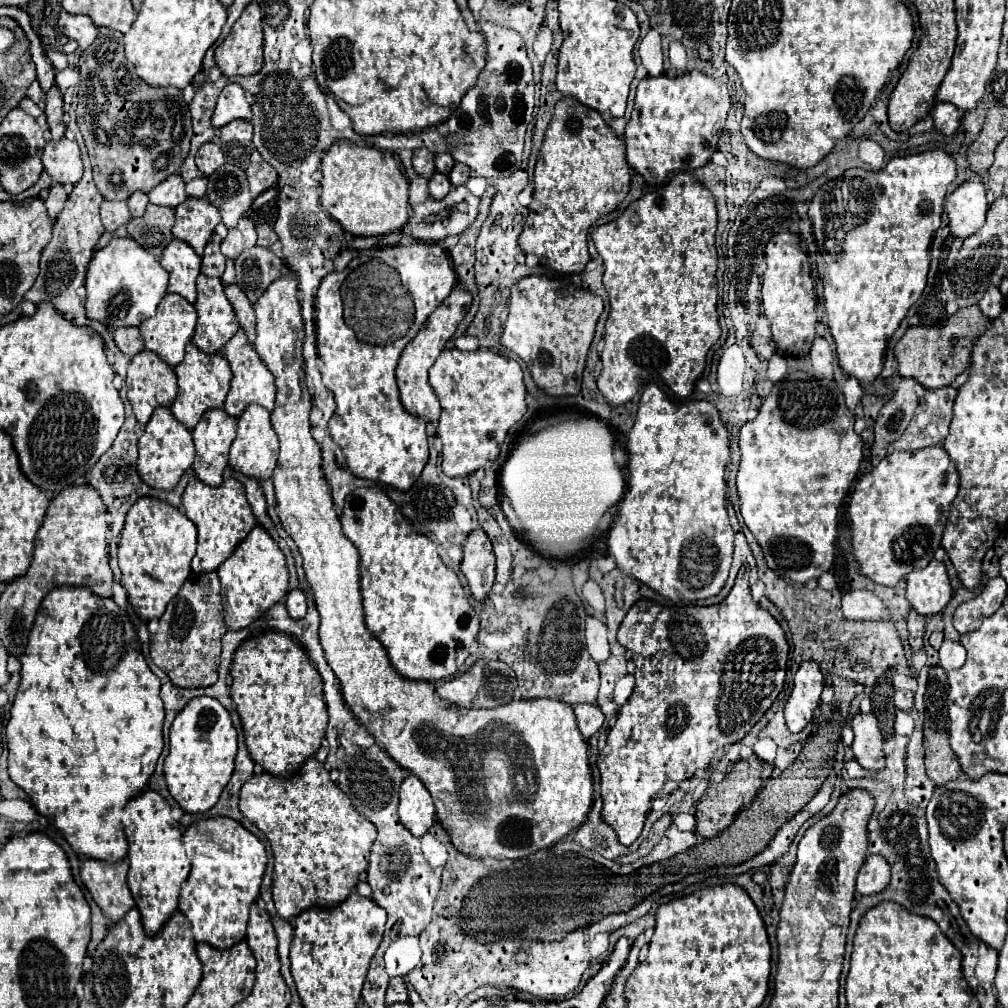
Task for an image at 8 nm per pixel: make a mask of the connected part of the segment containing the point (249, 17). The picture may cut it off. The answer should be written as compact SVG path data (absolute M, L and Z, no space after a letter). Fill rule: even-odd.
M250 2L236 24L230 28L226 40L216 48L214 58L224 76L248 76L262 68L264 36L260 20L260 6Z

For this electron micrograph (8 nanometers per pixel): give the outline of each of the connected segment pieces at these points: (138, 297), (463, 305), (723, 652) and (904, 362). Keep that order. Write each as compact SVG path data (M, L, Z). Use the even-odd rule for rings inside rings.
M112 238L108 246L100 248L94 252L92 260L88 262L88 270L86 270L86 314L92 320L98 320L106 326L140 326L142 320L146 320L148 316L152 316L156 312L158 302L162 300L162 296L166 294L166 284L168 284L168 272L160 266L160 262L146 252L136 240L132 238Z
M456 284L456 288L452 288L448 300L444 300L444 304L440 304L440 308L436 308L436 312L432 312L432 316L428 316L428 322L424 324L424 328L420 328L416 338L404 348L398 368L396 368L396 380L398 380L398 388L400 388L402 406L408 410L408 414L422 418L426 422L434 422L434 424L438 422L440 404L438 404L438 398L436 398L432 386L428 384L428 370L432 368L432 364L444 350L446 342L456 332L458 324L462 322L462 318L468 312L470 304L472 304L472 296L460 284Z
M744 570L738 572L728 598L716 606L676 606L662 610L650 600L640 600L622 620L618 642L632 652L636 686L630 700L622 706L616 724L610 728L596 764L602 776L602 822L616 832L620 844L630 846L642 832L654 796L674 792L680 780L708 768L720 748L740 742L766 714L786 678L788 642L770 612L752 600Z
M968 306L950 316L944 326L910 326L894 348L900 376L912 376L930 390L950 386L956 376L970 366L972 344L980 334L984 334L988 324L990 320L980 312L978 306Z

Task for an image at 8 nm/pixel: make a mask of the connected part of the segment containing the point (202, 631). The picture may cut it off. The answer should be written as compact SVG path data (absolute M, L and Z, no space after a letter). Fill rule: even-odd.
M214 570L200 574L192 572L180 592L166 606L166 612L160 616L158 634L150 640L150 656L176 686L212 686L218 680L216 670L220 660L220 638L224 632L226 624L222 618L218 574Z

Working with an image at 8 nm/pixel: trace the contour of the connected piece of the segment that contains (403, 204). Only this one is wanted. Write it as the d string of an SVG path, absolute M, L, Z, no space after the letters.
M336 142L322 156L322 208L330 214L346 232L352 236L386 236L392 232L400 232L408 222L408 178L400 170L394 154L380 152L372 146L354 146L346 142Z

